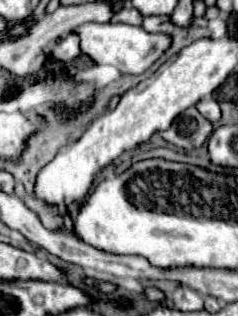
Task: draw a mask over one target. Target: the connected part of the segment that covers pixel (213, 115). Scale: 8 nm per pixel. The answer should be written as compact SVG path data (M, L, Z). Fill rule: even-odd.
M198 101L196 109L208 119L208 121L218 121L220 119L220 107L216 101Z

